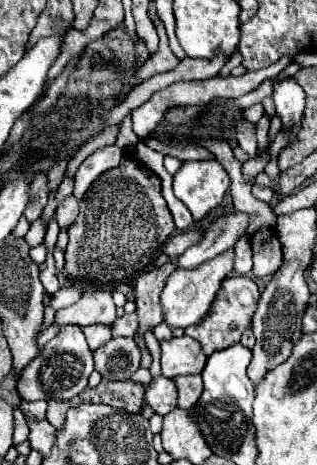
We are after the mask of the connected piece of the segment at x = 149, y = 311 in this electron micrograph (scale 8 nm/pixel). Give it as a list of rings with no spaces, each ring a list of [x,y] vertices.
[[[173,257],[169,263],[161,265],[155,271],[143,273],[137,279],[137,295],[135,295],[135,303],[137,303],[137,315],[139,315],[139,329],[135,333],[135,343],[141,349],[141,367],[149,367],[151,365],[151,353],[145,345],[145,331],[153,329],[155,325],[159,325],[163,321],[161,315],[161,305],[159,305],[159,295],[165,287],[167,277],[177,269],[177,257]]]

